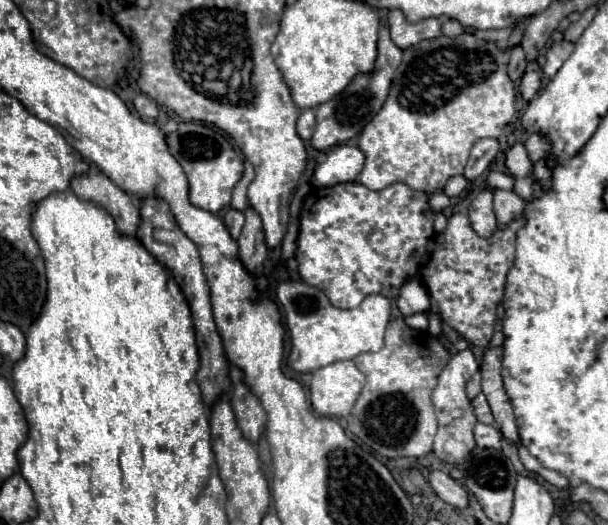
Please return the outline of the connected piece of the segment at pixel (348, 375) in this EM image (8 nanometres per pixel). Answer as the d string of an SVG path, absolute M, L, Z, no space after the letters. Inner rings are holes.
M353 360L333 362L313 372L311 404L323 416L347 416L365 384L365 376Z

